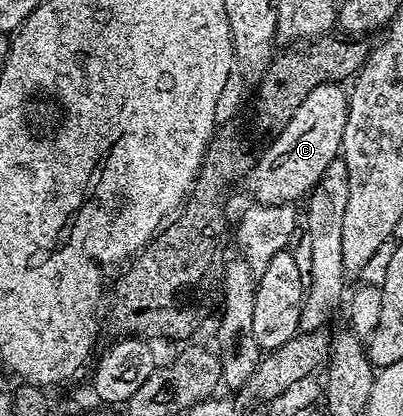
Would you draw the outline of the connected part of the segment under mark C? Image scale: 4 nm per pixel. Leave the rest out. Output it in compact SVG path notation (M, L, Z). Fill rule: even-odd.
M324 83L309 92L303 103L296 108L286 127L273 135L272 143L258 158L258 163L248 170L244 185L254 193L253 201L259 206L284 206L297 203L297 198L305 199L314 186L324 176L328 164L339 157L344 134L344 120L348 116L348 94L339 83Z

